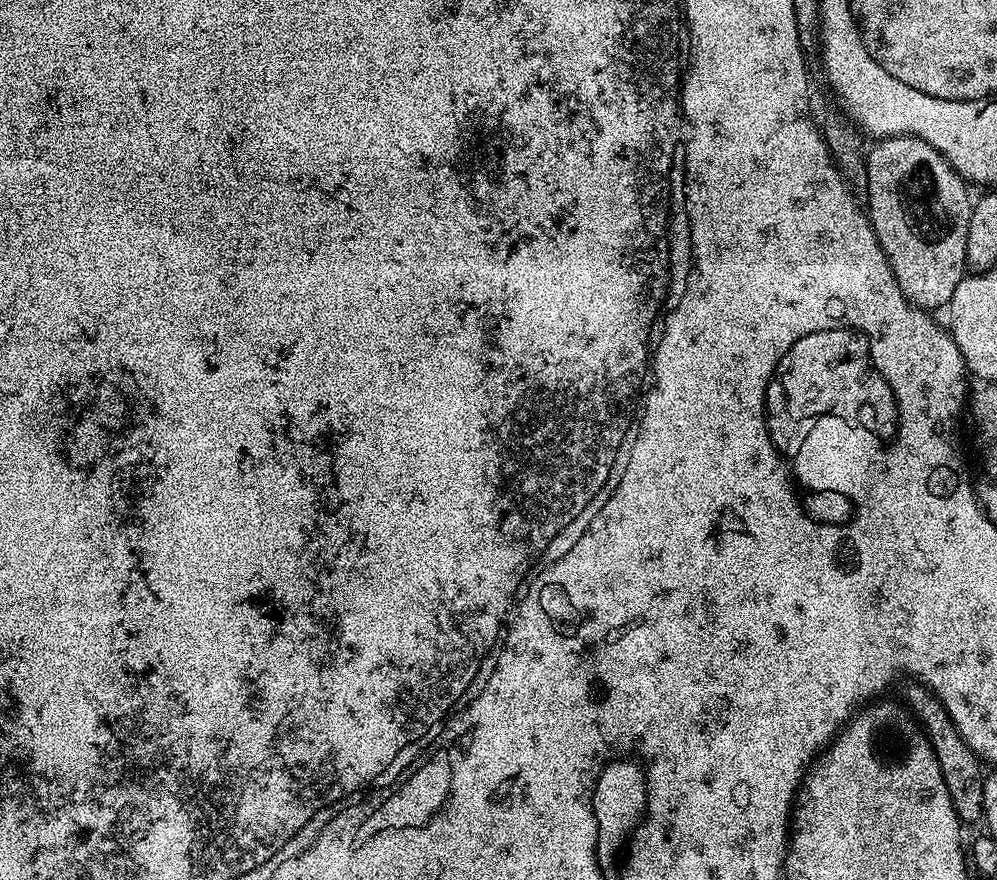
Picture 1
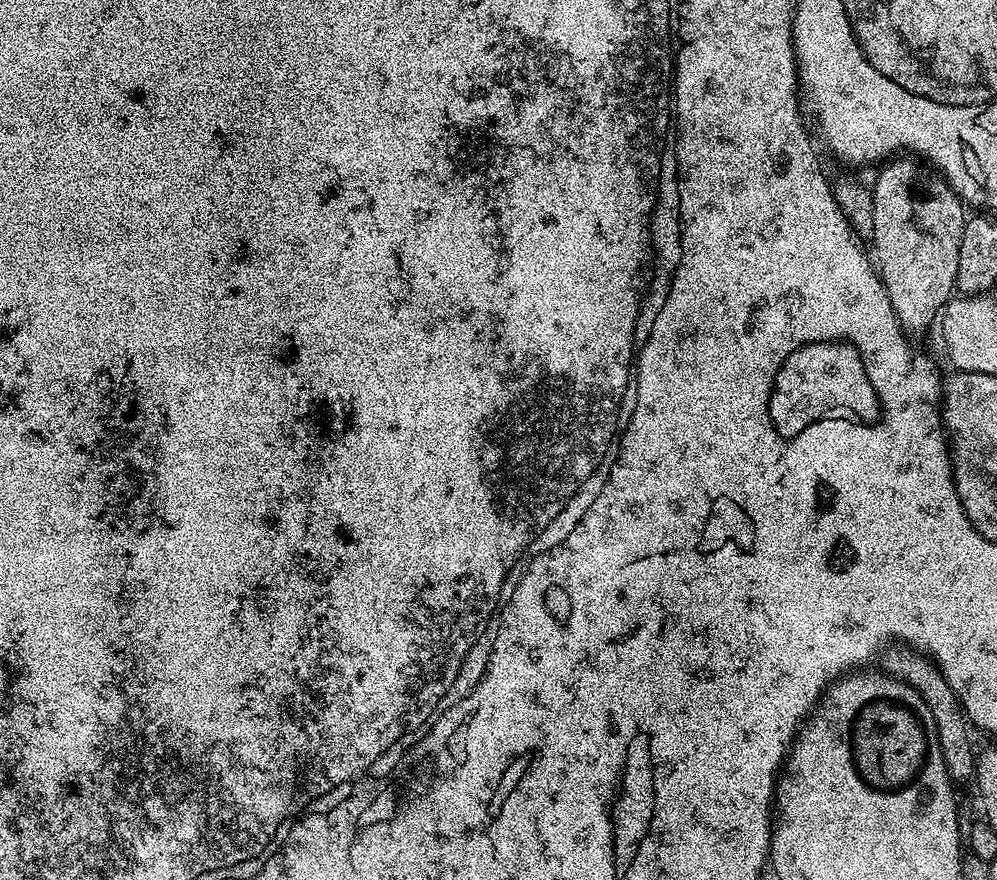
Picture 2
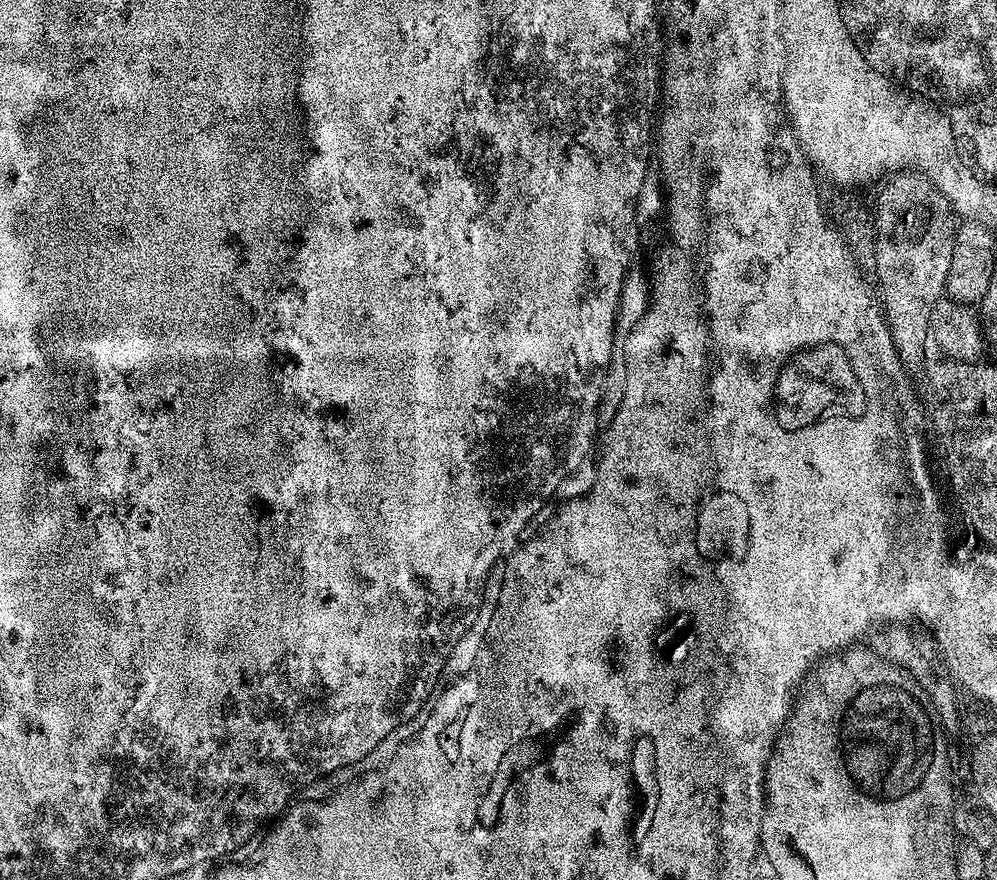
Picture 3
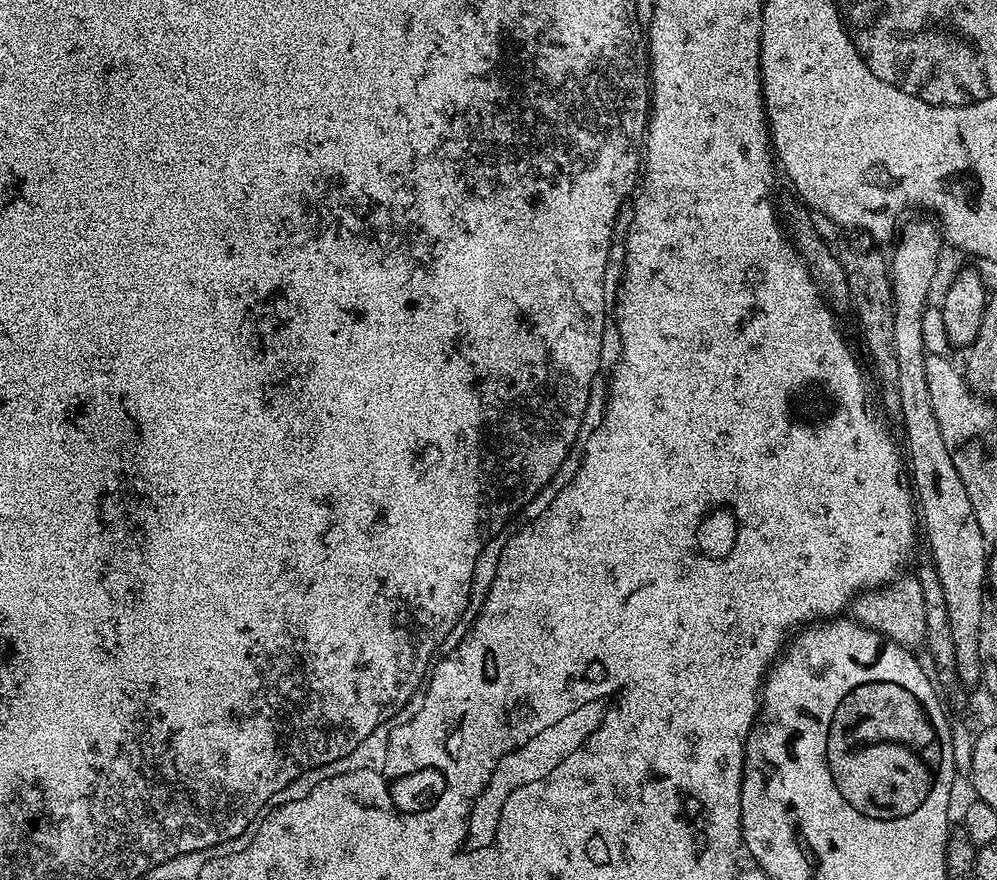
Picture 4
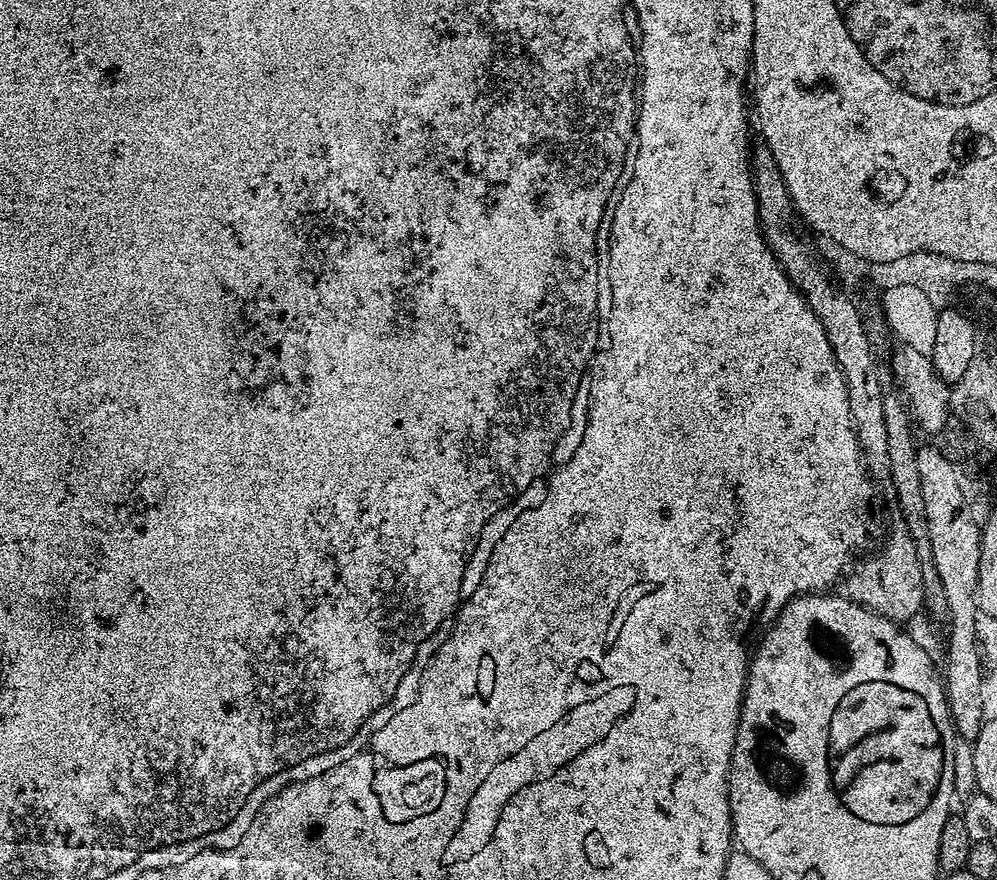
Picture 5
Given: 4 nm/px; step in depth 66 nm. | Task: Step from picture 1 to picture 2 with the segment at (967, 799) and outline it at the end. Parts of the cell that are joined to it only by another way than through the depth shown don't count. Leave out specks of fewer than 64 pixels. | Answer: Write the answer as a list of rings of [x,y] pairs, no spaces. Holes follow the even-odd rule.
[[[894,646],[888,651],[887,671],[903,684],[909,684],[922,699],[934,716],[938,738],[942,746],[942,758],[946,762],[946,770],[953,781],[971,781],[976,774],[977,753],[972,752],[972,740],[968,737],[970,724],[966,719],[961,701],[956,699],[953,688],[951,688],[940,675],[939,668],[932,663],[927,655],[921,654],[907,646]]]

